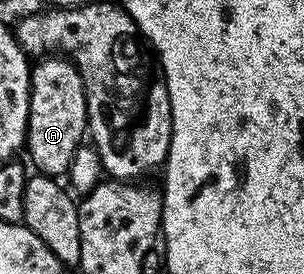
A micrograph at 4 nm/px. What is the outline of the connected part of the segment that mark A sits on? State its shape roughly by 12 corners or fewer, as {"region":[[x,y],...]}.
{"region":[[66,58],[31,70],[26,155],[59,178],[87,132],[83,79]]}

